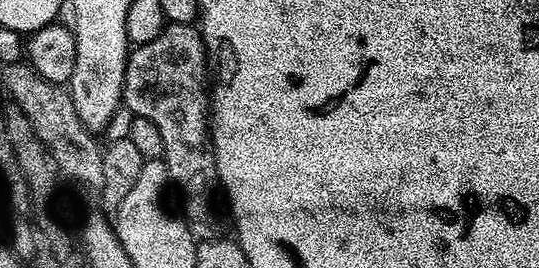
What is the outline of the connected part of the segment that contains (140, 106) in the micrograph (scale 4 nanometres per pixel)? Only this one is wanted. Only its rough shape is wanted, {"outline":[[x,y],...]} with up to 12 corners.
{"outline":[[167,23],[126,57],[122,104],[156,122],[166,175],[195,241],[219,239],[206,207],[206,47]]}

